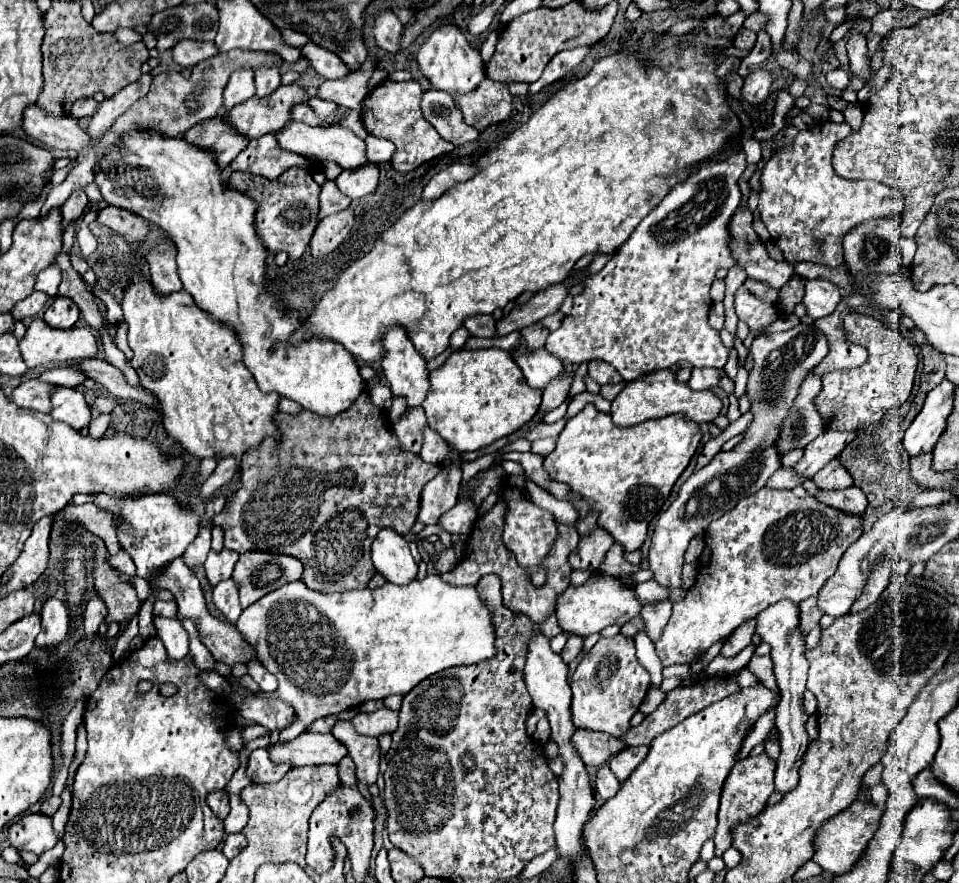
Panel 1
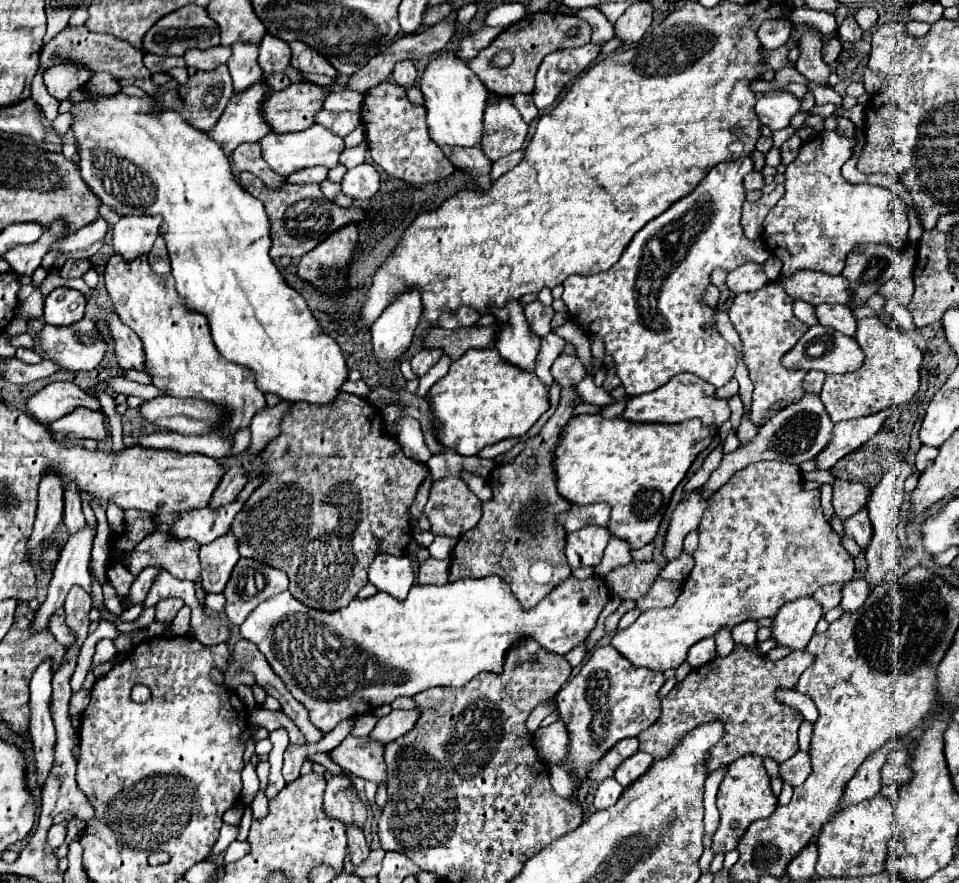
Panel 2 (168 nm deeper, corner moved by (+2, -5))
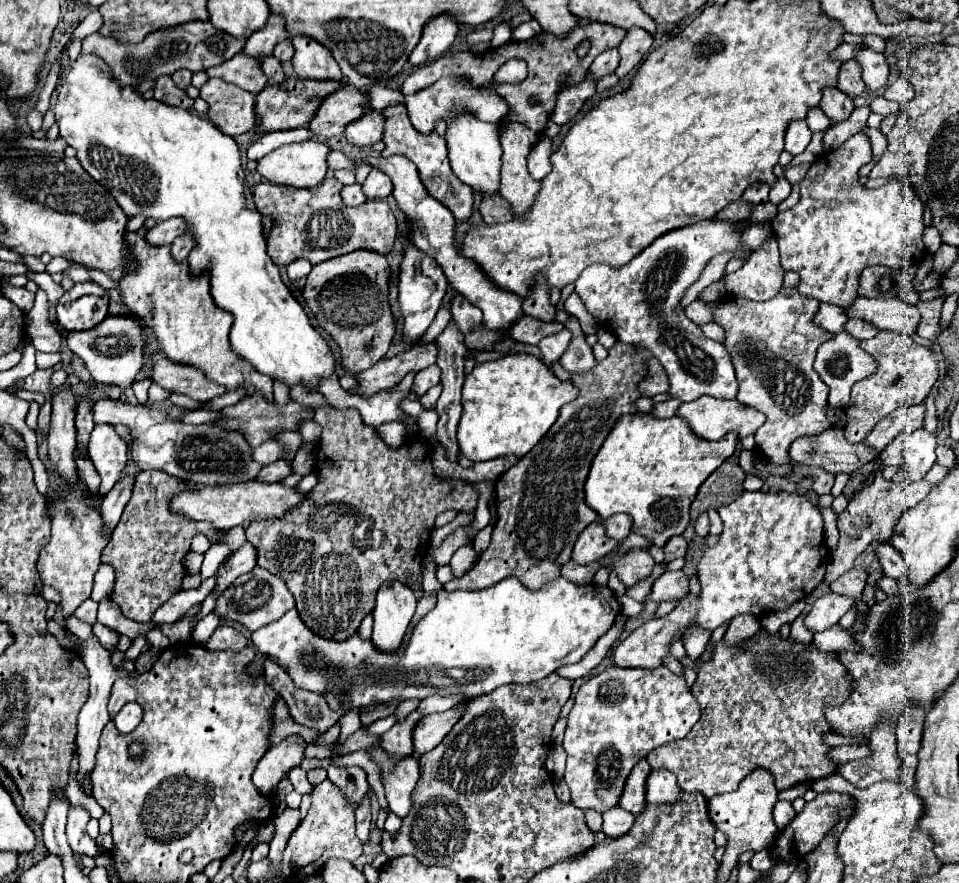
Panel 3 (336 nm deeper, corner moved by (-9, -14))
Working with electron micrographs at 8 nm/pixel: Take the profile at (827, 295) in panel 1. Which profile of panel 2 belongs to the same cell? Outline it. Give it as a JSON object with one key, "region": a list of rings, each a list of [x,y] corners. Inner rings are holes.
{"region":[[[818,304],[816,318],[822,326],[830,326],[846,336],[854,336],[856,332],[856,320],[852,316],[852,310],[846,310],[846,306],[842,304]]]}

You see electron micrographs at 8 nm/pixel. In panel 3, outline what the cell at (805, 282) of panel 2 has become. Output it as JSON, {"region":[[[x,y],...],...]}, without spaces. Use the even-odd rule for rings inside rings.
{"region":[[[857,297],[855,303],[845,309],[847,317],[859,317],[873,323],[877,329],[895,331],[907,337],[917,333],[917,323],[921,321],[917,307],[903,303],[899,297],[893,299],[867,299]]]}

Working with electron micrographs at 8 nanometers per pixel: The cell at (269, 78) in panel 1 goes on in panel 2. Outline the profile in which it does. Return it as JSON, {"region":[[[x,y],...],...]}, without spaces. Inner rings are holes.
{"region":[[[266,34],[260,44],[258,64],[262,68],[262,74],[266,74],[266,76],[284,72],[290,66],[290,46],[286,42],[282,42],[280,38]]]}

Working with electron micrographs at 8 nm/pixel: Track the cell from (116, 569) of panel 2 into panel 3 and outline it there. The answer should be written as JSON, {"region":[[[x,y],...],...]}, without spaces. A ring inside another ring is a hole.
{"region":[[[141,471],[133,487],[133,495],[121,515],[121,521],[113,529],[109,545],[103,549],[101,561],[109,563],[115,569],[115,587],[111,601],[121,607],[121,613],[127,619],[137,623],[149,623],[153,613],[177,591],[185,577],[185,555],[191,551],[191,539],[201,533],[209,541],[217,541],[221,531],[211,523],[197,523],[185,519],[183,515],[173,515],[169,511],[169,495],[185,491],[191,487],[187,481],[173,479],[163,471]]]}

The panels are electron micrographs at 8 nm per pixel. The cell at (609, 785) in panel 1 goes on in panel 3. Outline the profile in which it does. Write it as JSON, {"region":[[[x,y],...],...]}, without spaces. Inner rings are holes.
{"region":[[[613,807],[603,815],[603,833],[609,839],[617,839],[625,835],[633,827],[633,823],[635,823],[635,817],[629,811],[621,807]]]}

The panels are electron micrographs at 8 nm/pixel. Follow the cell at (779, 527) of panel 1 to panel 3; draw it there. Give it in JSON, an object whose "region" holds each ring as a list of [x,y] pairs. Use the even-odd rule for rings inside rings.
{"region":[[[745,491],[737,501],[723,505],[717,511],[723,519],[723,533],[721,533],[719,543],[705,551],[705,555],[697,567],[701,593],[687,595],[685,599],[681,599],[681,603],[675,611],[641,625],[627,639],[619,641],[611,649],[613,665],[657,669],[661,665],[661,659],[669,655],[671,639],[675,635],[681,637],[689,621],[697,621],[703,629],[713,631],[713,629],[721,627],[723,623],[731,621],[739,613],[765,615],[771,611],[783,611],[783,609],[791,607],[795,601],[805,599],[823,581],[825,565],[827,565],[823,517],[821,517],[819,509],[813,503],[809,503],[805,497],[793,495],[787,491],[779,491],[779,493],[771,493],[771,491],[749,493],[749,491]]]}

